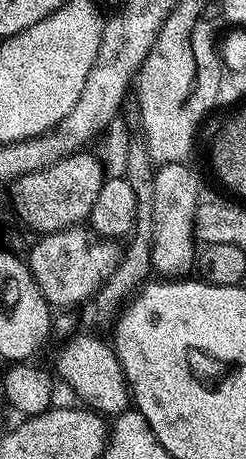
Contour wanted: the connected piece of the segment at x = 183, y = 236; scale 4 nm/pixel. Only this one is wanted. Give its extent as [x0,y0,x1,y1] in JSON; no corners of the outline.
[150,161,202,279]

